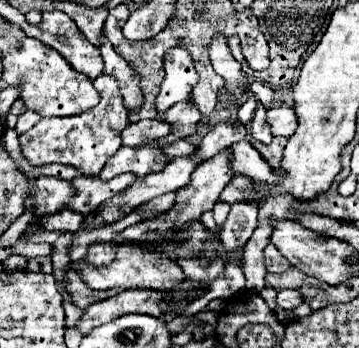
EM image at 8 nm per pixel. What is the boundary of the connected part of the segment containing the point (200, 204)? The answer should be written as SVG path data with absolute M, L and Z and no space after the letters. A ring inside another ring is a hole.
M222 150L220 154L216 154L214 158L202 162L194 172L192 172L192 178L190 178L190 184L186 184L184 188L180 188L176 192L176 198L174 198L174 204L172 208L166 212L166 214L160 214L158 218L152 218L152 220L146 220L146 222L140 222L140 224L134 224L134 226L128 226L124 232L120 232L120 236L136 242L136 244L146 244L146 232L174 232L174 228L182 228L182 224L190 224L190 220L200 220L200 216L206 212L206 210L212 210L212 206L216 204L220 192L224 190L224 186L232 180L232 170L230 170L230 150Z

